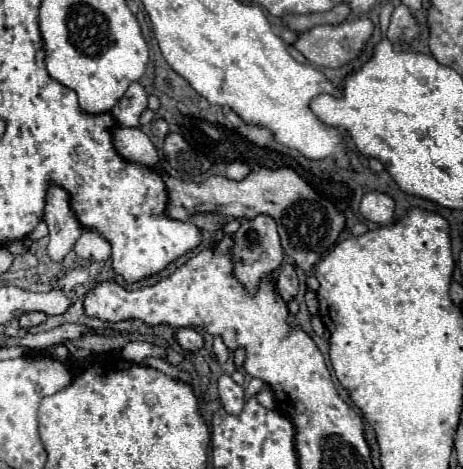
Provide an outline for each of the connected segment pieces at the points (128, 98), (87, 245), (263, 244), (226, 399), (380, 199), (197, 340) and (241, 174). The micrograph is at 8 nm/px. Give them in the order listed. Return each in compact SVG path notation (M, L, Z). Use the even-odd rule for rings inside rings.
M134 82L126 90L126 94L116 102L116 106L112 108L112 114L114 114L114 118L118 120L120 126L136 128L138 120L140 120L140 114L146 108L148 108L148 94L138 82Z
M84 228L82 236L78 238L78 242L74 246L74 252L82 260L102 262L102 260L108 260L108 256L110 256L110 242L102 236L98 236L96 232L90 232Z
M256 216L252 220L242 220L240 228L232 234L234 246L230 248L230 256L234 258L234 276L240 284L244 284L250 296L256 294L264 276L270 276L284 258L284 250L280 246L280 236L276 230L276 222L270 216Z
M220 376L218 390L220 390L220 400L224 410L234 416L240 414L244 408L244 388L236 384L230 376Z
M370 192L362 198L360 214L374 224L388 226L392 222L392 212L394 212L394 200L388 194Z
M180 328L176 332L176 340L184 350L190 350L190 352L198 352L204 346L204 336L194 328Z
M234 162L234 164L226 170L226 176L232 178L232 180L244 180L244 178L248 176L248 172L250 172L250 168L248 168L246 164L242 164L242 162Z

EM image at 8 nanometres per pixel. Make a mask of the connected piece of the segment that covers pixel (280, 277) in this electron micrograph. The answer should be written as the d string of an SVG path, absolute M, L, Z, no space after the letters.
M284 264L276 274L276 292L284 302L290 302L298 294L298 278L292 264Z

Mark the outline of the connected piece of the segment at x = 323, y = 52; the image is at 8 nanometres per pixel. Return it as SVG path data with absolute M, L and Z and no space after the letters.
M368 18L348 20L348 22L342 22L338 26L316 26L316 28L308 30L308 32L300 34L294 46L314 66L320 66L320 68L340 68L340 66L344 66L344 64L348 64L348 62L352 62L354 58L360 56L360 52L364 50L366 42L372 36L372 30L374 30L374 22L368 20Z

